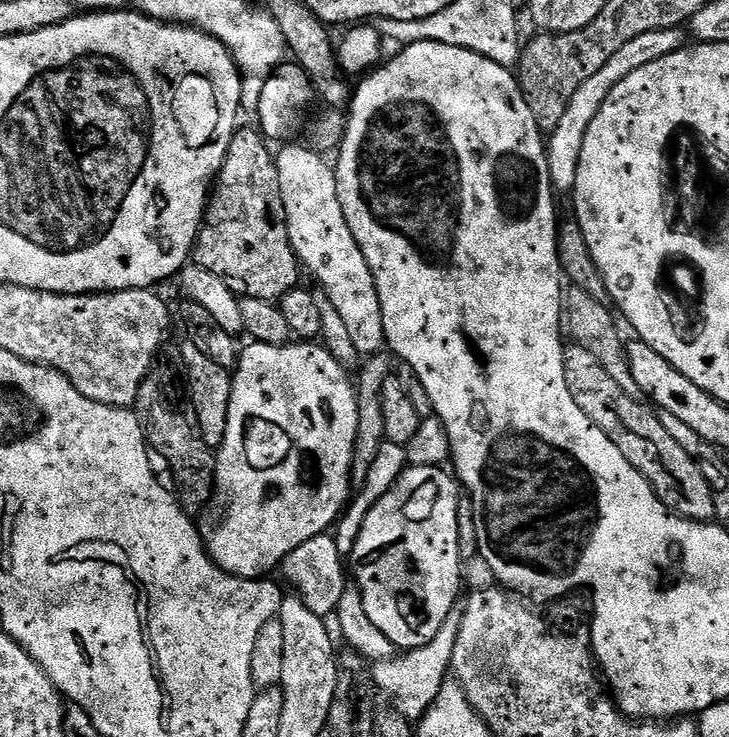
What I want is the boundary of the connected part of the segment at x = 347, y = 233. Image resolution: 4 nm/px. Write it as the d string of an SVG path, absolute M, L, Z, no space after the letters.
M289 143L275 153L284 221L288 223L287 239L297 261L308 267L309 274L320 283L319 291L328 297L346 322L359 355L364 358L377 355L386 341L376 279L342 214L333 165L329 161L327 164L324 161L327 159L321 153L313 152L311 147L296 143Z

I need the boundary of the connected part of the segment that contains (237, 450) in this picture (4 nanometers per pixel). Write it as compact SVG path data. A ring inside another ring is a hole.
M252 342L249 343L249 345L249 348L246 349L245 352L243 349L243 351L239 353L234 369L234 375L232 376L232 397L230 398L230 414L228 415L228 421L226 422L226 434L224 435L224 440L220 443L219 449L214 456L214 487L212 490L212 496L202 515L199 517L198 527L200 529L200 538L204 542L204 548L208 551L208 559L211 563L218 565L223 572L229 572L232 576L241 576L247 580L259 580L272 574L272 571L276 572L277 569L281 567L283 561L293 550L295 550L296 547L302 546L304 542L308 542L315 536L327 533L340 519L350 500L350 489L352 488L352 483L350 482L350 466L352 465L352 459L354 458L354 442L358 438L358 426L362 421L360 418L360 402L358 399L357 389L354 387L353 381L352 384L348 381L347 376L344 374L345 369L334 361L333 357L325 347L316 342L289 342L286 344L258 344Z

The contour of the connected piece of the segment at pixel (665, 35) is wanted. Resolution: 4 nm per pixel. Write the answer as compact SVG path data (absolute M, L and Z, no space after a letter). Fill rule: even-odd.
M663 28L662 30L650 30L646 34L638 34L638 38L626 42L626 46L622 46L622 50L617 50L606 61L606 66L602 66L602 70L590 74L590 78L586 78L586 82L582 82L582 86L578 86L578 94L574 94L574 98L570 98L570 106L566 106L566 114L562 114L562 122L558 122L558 126L546 140L552 188L557 193L571 193L575 189L578 158L581 154L586 130L590 128L590 122L594 120L594 114L598 114L602 102L606 102L608 91L618 82L622 82L622 78L626 78L626 74L630 74L658 58L666 58L666 54L674 54L679 48L685 47L686 36L684 40L682 33L680 28Z

